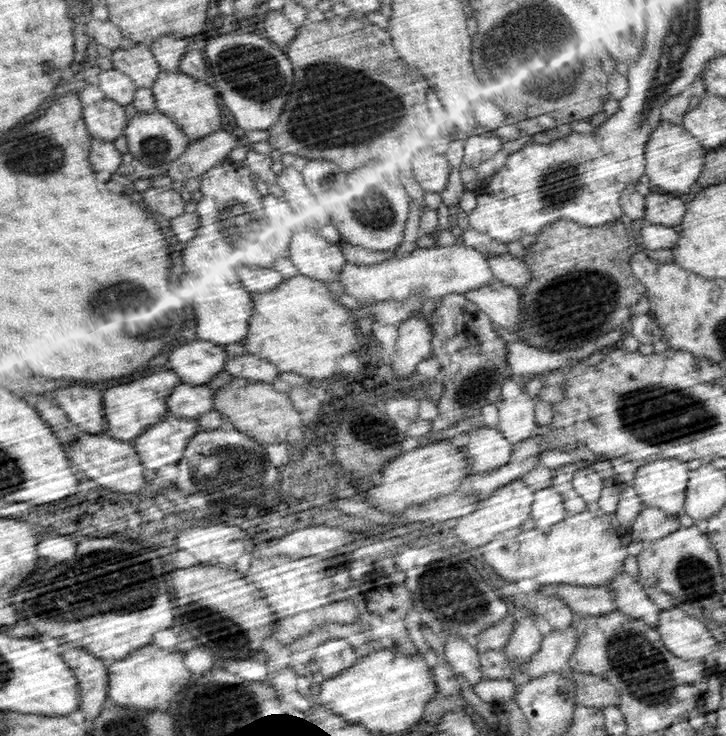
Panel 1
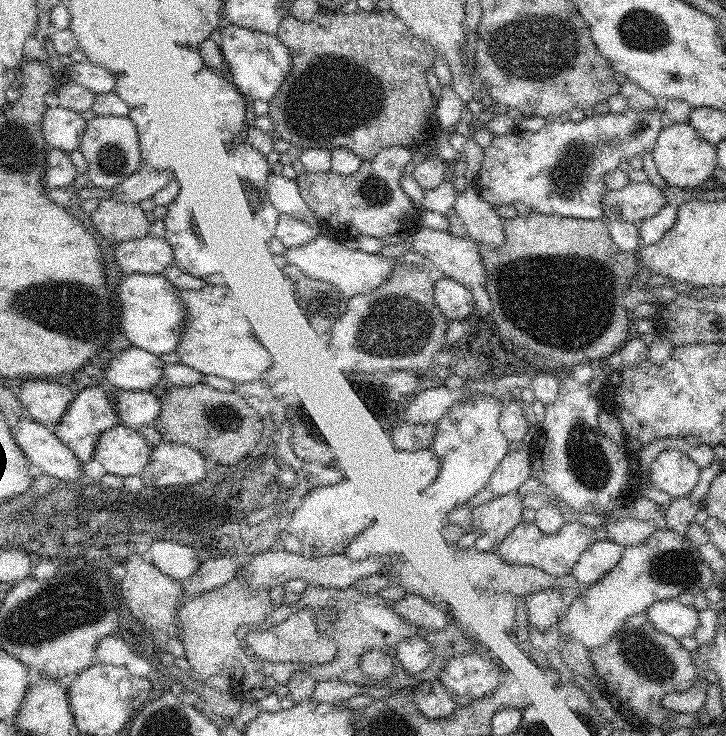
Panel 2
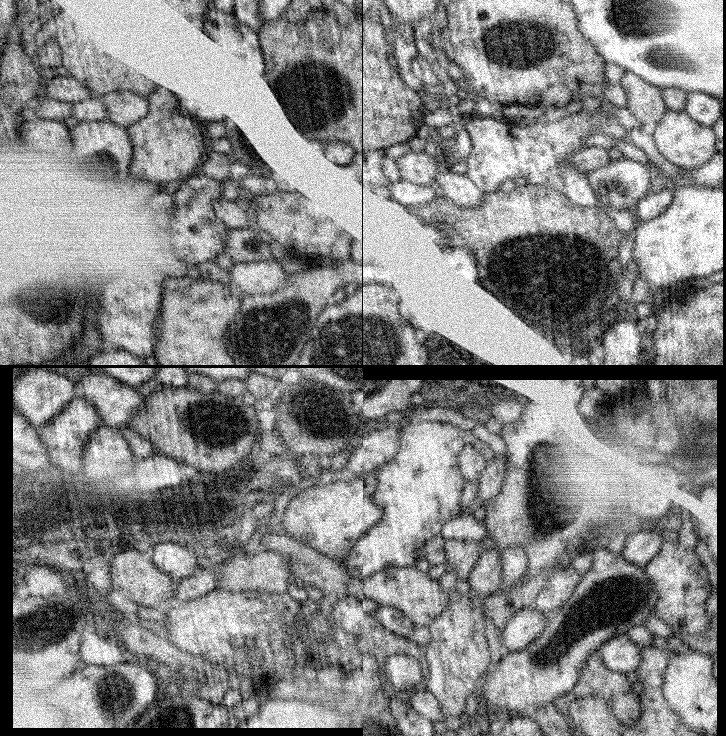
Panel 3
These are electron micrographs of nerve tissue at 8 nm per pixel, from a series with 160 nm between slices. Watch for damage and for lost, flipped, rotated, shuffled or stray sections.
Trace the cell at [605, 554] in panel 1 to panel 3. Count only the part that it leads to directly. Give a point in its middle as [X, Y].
[485, 578]

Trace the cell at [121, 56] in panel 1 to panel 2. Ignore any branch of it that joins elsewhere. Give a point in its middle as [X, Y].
[99, 82]

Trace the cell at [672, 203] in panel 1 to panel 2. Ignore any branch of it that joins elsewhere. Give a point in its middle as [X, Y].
[637, 201]

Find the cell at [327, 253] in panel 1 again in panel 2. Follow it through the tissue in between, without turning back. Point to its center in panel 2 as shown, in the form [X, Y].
[291, 232]

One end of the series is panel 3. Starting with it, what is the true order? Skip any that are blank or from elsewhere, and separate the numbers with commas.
3, 2, 1

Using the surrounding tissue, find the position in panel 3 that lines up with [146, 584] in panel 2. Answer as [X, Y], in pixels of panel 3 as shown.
[157, 582]

